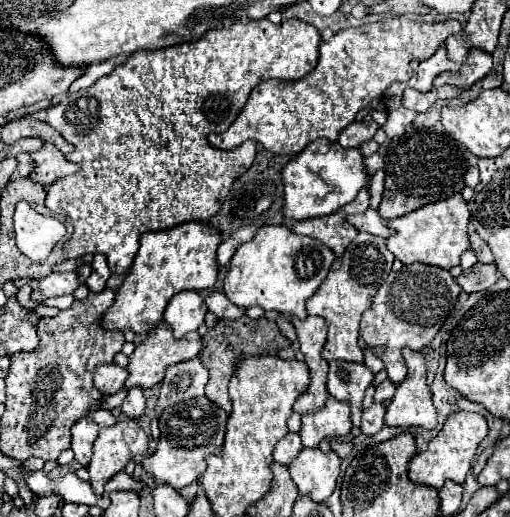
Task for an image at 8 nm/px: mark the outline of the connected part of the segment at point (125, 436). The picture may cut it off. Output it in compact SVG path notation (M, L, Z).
M132 419L118 421L102 429L94 441L94 455L88 465L90 485L94 493L102 493L108 479L126 467L138 453L148 451L148 435Z

